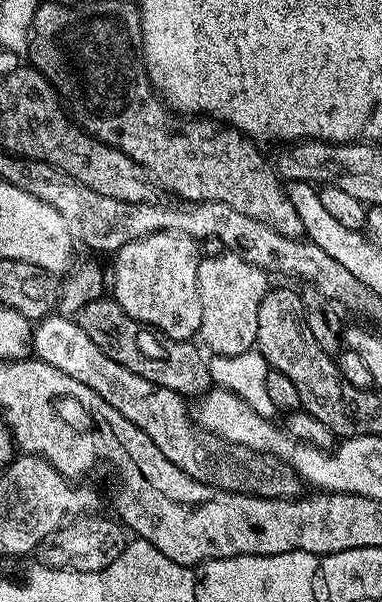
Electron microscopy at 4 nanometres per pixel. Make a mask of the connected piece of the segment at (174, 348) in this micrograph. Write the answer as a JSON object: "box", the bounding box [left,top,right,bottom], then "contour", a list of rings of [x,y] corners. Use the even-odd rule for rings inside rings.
{"box":[77,296,212,396],"contour":[[[100,296],[85,304],[77,315],[77,321],[81,328],[85,328],[89,340],[93,340],[93,344],[97,344],[97,348],[101,348],[109,360],[117,360],[121,368],[137,372],[137,376],[149,380],[155,386],[164,386],[184,396],[202,396],[212,389],[208,359],[203,359],[204,351],[198,345],[195,347],[194,341],[160,337],[154,329],[141,328],[140,323],[127,315],[114,300],[106,302],[105,299]]]}

